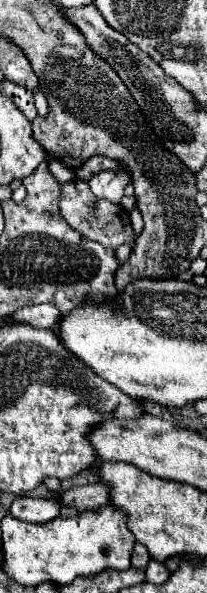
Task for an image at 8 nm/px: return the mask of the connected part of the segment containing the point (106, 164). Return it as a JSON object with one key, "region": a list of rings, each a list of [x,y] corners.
{"region":[[[91,157],[91,159],[89,159],[81,169],[77,169],[75,173],[77,173],[77,179],[87,181],[87,179],[91,179],[91,175],[95,175],[95,173],[99,173],[99,171],[103,171],[103,169],[115,169],[115,167],[119,167],[119,163],[113,161],[113,159],[107,159],[107,157]]]}

